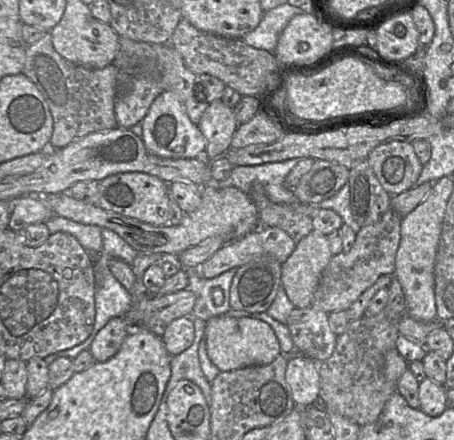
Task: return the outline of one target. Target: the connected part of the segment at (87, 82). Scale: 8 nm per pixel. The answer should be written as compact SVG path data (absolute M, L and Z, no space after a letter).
M50 32L27 46L22 73L37 86L51 112L53 132L49 149L60 149L90 133L117 127L114 96L118 72L114 63L95 69L70 62L54 49Z

